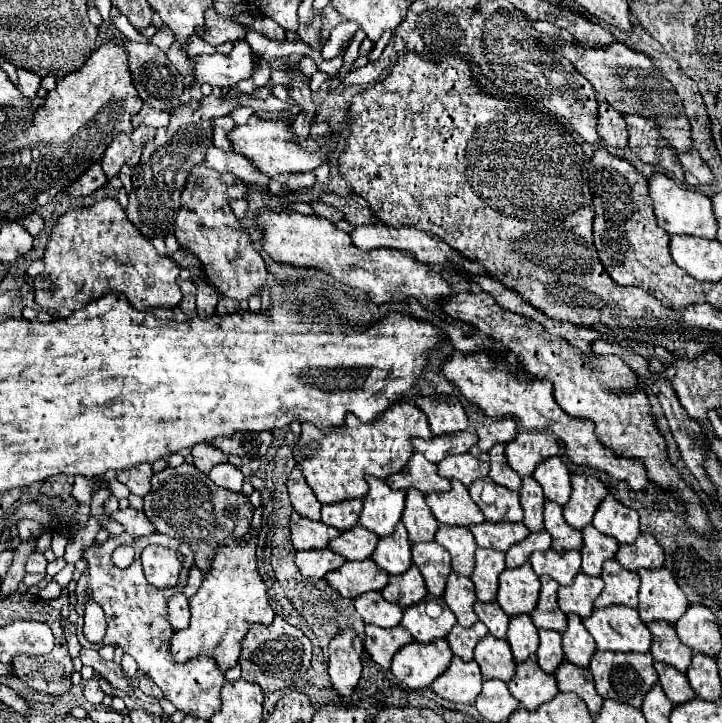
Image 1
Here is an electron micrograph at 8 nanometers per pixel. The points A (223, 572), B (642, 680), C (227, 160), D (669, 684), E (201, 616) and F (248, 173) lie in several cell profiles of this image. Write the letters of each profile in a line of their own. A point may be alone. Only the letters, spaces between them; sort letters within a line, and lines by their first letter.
A E
B
C F
D

